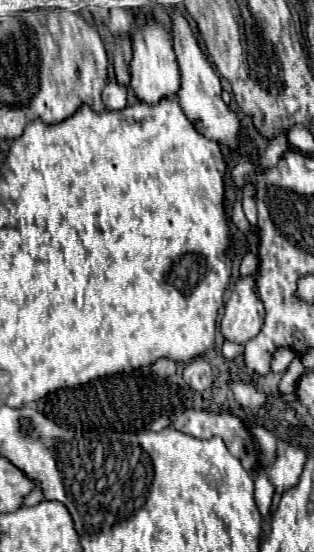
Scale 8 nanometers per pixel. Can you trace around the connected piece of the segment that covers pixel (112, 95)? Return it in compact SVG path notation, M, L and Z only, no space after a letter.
M108 83L102 91L102 99L104 99L104 105L108 109L114 109L114 111L120 111L128 105L128 93L126 93L126 87L124 85L118 85L118 83Z

